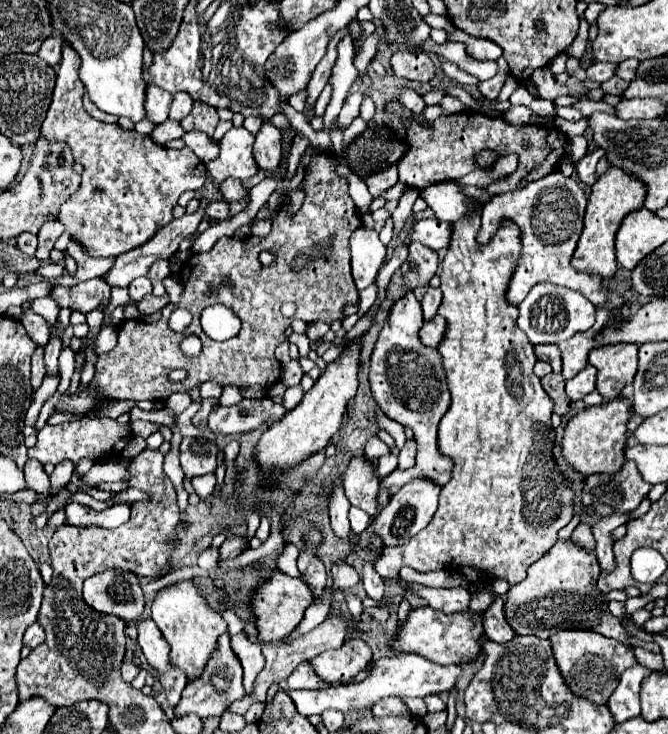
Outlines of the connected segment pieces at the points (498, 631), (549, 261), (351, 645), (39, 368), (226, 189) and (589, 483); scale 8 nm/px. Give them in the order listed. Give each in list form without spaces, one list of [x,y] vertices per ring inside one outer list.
[[[498,597],[486,611],[484,611],[484,631],[486,637],[490,641],[510,641],[516,633],[514,629],[508,625],[506,615],[504,615],[504,601],[502,597]]]
[[[550,173],[540,181],[534,181],[522,189],[494,195],[492,201],[482,207],[482,225],[476,235],[478,245],[486,245],[488,239],[494,237],[494,233],[500,229],[504,221],[518,225],[518,229],[522,231],[520,233],[522,251],[516,261],[516,269],[512,273],[512,281],[508,283],[508,293],[506,293],[510,305],[520,305],[528,295],[528,291],[540,281],[550,281],[554,285],[580,291],[596,307],[608,301],[608,289],[604,287],[600,275],[586,275],[570,267],[570,259],[582,231],[586,203],[588,201],[584,189],[574,177],[568,179],[562,173]]]
[[[346,639],[342,647],[324,651],[310,659],[312,669],[326,683],[344,683],[368,667],[372,659],[370,647],[360,639]]]
[[[36,347],[32,355],[32,387],[38,389],[42,379],[46,375],[46,363],[44,363],[44,347]]]
[[[234,177],[224,179],[224,181],[220,183],[220,191],[222,191],[222,195],[224,195],[224,199],[226,199],[228,203],[240,201],[240,199],[244,199],[244,197],[248,195],[248,189],[244,189],[242,183],[240,183],[240,179],[234,179]]]
[[[626,461],[624,467],[618,473],[598,473],[586,479],[584,491],[582,491],[582,513],[590,515],[590,517],[582,517],[582,521],[594,525],[600,517],[612,515],[612,513],[626,513],[626,511],[634,511],[642,497],[648,495],[648,491],[652,489],[652,485],[648,485],[642,477],[640,471],[636,469],[636,463]]]

